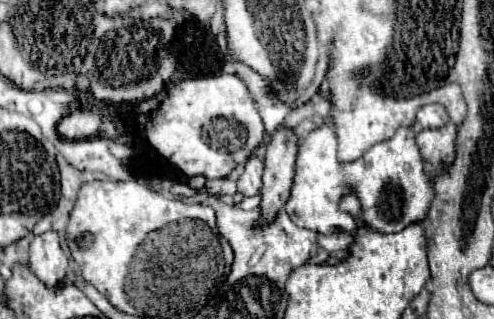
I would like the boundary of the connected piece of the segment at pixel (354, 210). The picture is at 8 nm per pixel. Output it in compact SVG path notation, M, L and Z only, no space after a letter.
M348 194L348 196L340 202L340 208L342 208L342 210L346 210L346 212L350 212L350 214L354 214L354 218L358 218L358 216L360 216L358 198L356 198L354 194Z

